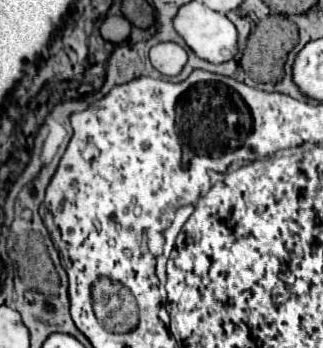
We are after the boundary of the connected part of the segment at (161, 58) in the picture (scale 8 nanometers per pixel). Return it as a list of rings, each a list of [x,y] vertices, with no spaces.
[[[159,42],[149,52],[151,64],[165,76],[177,76],[187,62],[187,52],[175,42]]]

